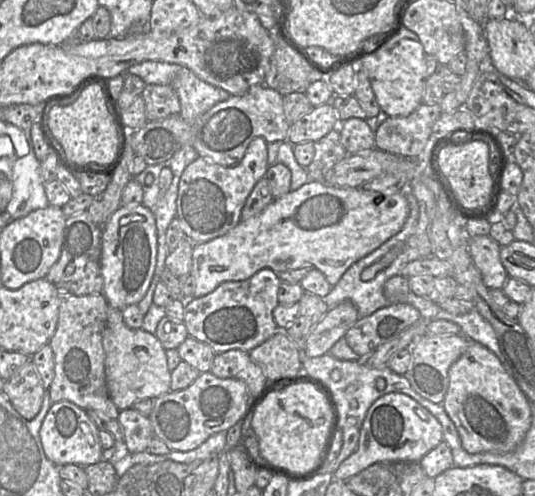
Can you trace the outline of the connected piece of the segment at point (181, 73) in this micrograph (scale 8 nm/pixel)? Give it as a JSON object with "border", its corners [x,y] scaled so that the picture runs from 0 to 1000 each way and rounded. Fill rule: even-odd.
{"border":[[[269,123],[239,137],[237,149],[260,153],[277,169],[318,171],[335,192],[338,236],[363,244],[402,210],[424,202],[432,190],[389,169],[346,133]]]}

